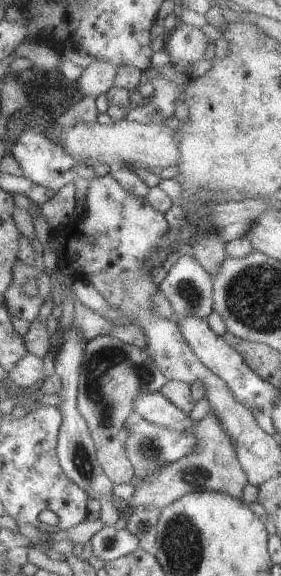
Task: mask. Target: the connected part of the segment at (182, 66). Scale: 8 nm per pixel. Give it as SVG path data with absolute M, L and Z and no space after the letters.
M179 23L169 34L167 40L167 53L170 65L186 74L190 63L200 61L206 57L210 45L210 37L194 25Z

